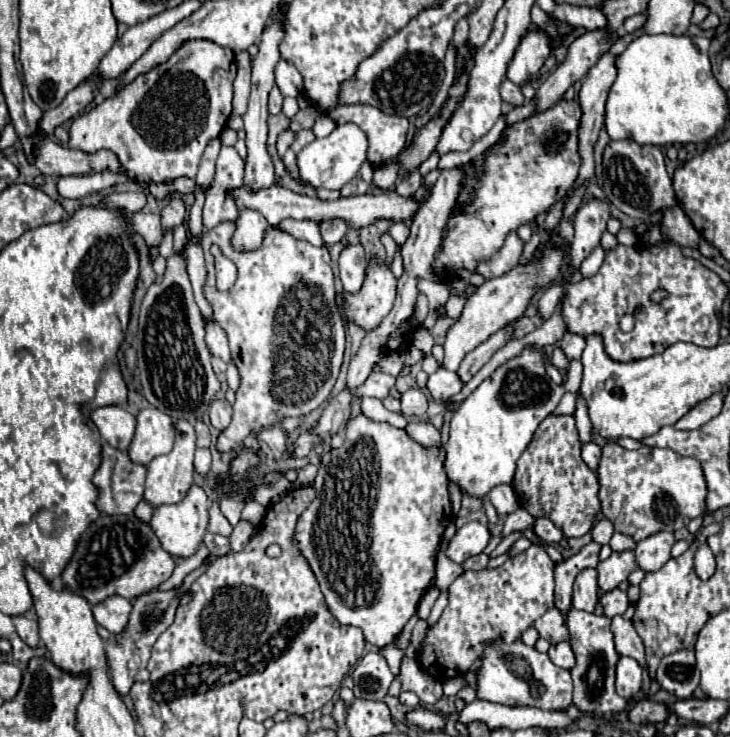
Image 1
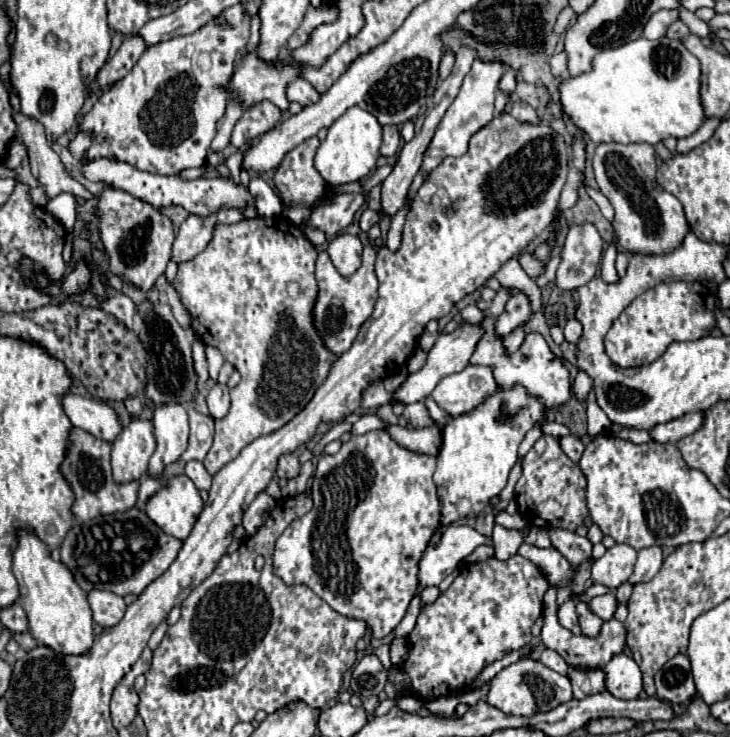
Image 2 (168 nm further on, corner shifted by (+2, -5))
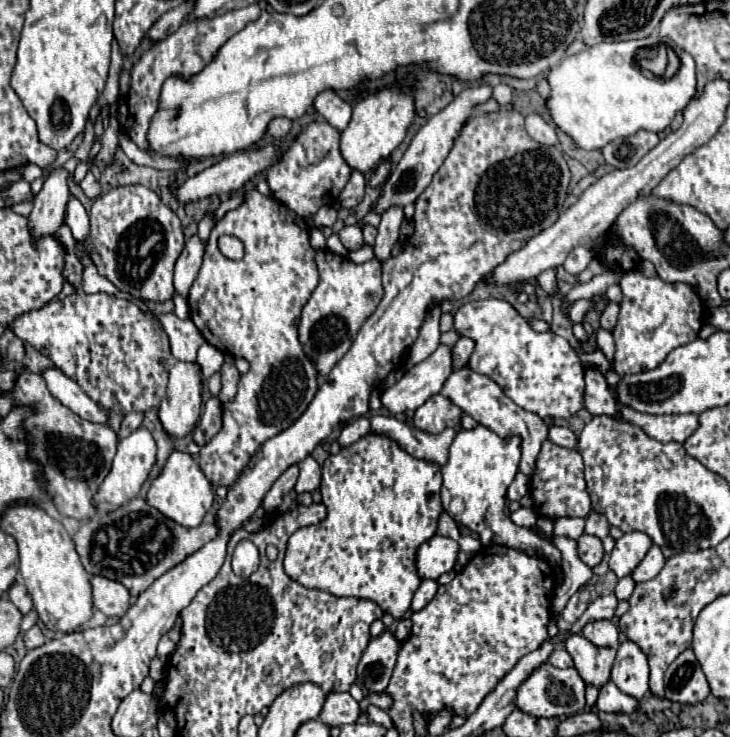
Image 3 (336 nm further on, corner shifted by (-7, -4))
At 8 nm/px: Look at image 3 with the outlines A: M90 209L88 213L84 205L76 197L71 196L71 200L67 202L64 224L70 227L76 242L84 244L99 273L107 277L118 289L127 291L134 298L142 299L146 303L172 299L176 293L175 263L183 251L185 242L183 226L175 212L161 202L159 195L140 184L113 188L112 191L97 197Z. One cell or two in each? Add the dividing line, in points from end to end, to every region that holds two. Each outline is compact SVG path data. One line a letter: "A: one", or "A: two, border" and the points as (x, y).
A: two, border (89, 213), (90, 232), (89, 237), (83, 243)

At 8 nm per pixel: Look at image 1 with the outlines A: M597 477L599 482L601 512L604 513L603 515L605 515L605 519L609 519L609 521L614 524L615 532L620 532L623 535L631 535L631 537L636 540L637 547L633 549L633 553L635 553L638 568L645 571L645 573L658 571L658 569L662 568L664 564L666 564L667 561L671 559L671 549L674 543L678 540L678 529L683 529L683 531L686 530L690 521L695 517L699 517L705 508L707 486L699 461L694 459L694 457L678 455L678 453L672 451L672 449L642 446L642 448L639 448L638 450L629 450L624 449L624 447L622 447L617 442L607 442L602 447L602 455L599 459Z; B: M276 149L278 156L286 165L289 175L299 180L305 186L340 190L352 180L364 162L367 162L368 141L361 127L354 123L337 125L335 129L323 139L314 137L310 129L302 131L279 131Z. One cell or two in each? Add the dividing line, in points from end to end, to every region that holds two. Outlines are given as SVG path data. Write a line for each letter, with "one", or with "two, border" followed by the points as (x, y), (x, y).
A: two, border (677, 533), (669, 530), (658, 530), (637, 542)
B: two, border (316, 139), (307, 144), (296, 155), (297, 177), (299, 179)

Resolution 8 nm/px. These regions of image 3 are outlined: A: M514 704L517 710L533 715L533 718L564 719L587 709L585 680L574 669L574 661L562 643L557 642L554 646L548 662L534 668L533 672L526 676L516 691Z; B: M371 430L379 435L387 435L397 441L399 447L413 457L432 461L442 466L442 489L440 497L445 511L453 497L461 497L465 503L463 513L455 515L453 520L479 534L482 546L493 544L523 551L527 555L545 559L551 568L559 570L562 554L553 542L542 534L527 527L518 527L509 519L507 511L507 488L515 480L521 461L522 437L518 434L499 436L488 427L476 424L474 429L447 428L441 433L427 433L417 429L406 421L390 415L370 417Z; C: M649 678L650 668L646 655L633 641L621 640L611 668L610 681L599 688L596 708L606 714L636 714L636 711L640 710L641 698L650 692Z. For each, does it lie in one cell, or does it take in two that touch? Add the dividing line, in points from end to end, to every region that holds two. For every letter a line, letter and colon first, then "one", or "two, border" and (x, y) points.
A: two, border (548, 662), (558, 668), (573, 668)
B: two, border (457, 430), (449, 448), (442, 466)
C: two, border (610, 680), (622, 691), (639, 700)

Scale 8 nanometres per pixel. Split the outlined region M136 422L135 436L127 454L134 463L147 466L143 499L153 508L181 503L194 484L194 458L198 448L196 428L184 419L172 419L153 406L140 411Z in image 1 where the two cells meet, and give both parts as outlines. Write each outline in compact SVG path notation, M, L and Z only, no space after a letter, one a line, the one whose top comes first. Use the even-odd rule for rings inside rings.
M148 406L136 416L136 432L127 454L134 463L147 466L158 455L172 451L175 440L175 419Z
M184 419L175 420L175 440L172 451L154 457L147 465L147 477L143 499L153 508L161 505L181 503L194 484L194 458L197 451L196 428Z

